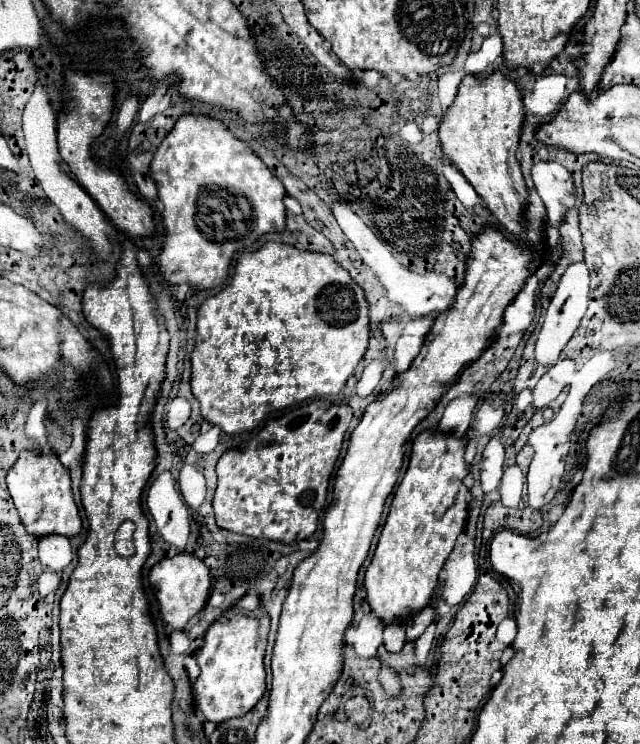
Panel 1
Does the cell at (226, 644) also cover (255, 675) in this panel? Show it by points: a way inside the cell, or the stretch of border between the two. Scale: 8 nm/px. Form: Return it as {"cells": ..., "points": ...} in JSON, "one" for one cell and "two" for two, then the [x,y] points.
{"cells":"one","points":[[229,666]]}

